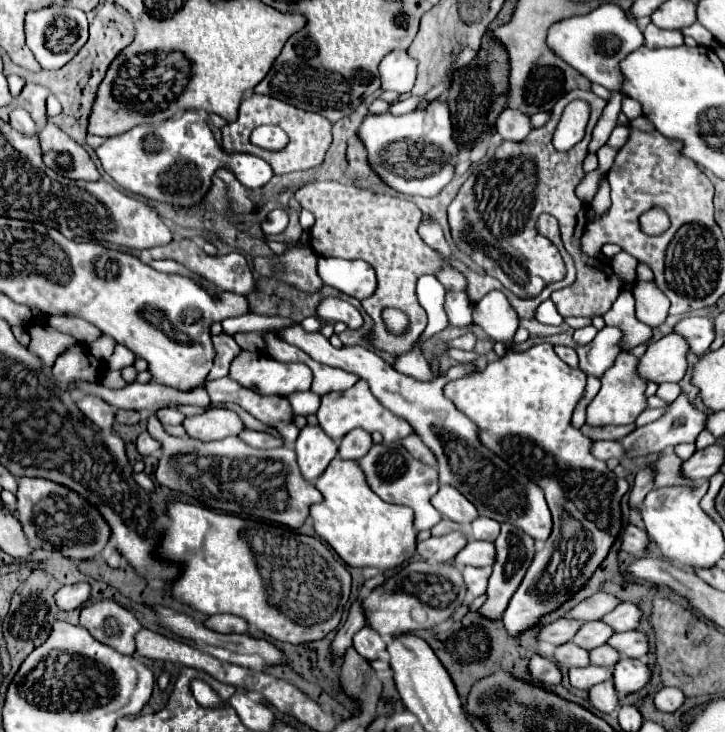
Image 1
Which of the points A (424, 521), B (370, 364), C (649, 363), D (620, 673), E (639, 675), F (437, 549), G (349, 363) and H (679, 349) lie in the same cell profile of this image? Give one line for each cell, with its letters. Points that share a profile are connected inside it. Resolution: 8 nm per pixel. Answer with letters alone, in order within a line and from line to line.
A
B G
C H
D E
F

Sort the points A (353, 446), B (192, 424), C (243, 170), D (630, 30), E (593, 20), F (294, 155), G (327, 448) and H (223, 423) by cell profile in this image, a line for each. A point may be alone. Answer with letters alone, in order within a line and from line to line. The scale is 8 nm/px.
A
B H
C
D E
F
G

